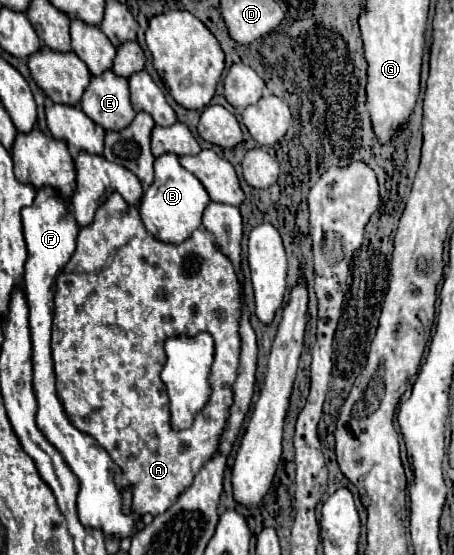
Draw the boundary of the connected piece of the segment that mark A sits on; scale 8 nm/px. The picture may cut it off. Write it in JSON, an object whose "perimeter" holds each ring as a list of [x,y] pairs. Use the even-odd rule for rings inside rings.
{"perimeter":[[[114,192],[112,196],[108,196],[108,200],[96,210],[94,222],[88,228],[82,228],[78,232],[78,240],[76,240],[76,252],[70,258],[70,262],[64,266],[62,274],[56,280],[56,296],[54,296],[54,326],[52,326],[52,356],[54,356],[54,372],[56,372],[56,388],[58,388],[58,396],[62,398],[64,410],[68,408],[68,418],[72,420],[72,424],[90,434],[92,438],[98,440],[98,444],[110,454],[110,458],[122,468],[122,476],[118,476],[118,484],[120,486],[134,486],[134,494],[132,494],[132,508],[138,514],[146,514],[150,512],[152,516],[158,516],[162,512],[166,512],[178,498],[178,494],[192,484],[194,476],[198,474],[198,470],[202,468],[202,464],[218,450],[218,440],[222,436],[224,430],[224,422],[228,418],[228,408],[232,404],[232,384],[236,380],[236,368],[238,368],[238,352],[240,352],[240,336],[238,336],[238,318],[240,318],[240,284],[236,278],[236,272],[232,268],[232,262],[214,246],[214,238],[212,234],[208,234],[204,228],[196,230],[188,240],[184,240],[182,244],[164,244],[158,242],[142,224],[140,214],[136,210],[136,206],[130,206],[124,202],[124,198]],[[196,332],[210,332],[216,344],[216,354],[214,354],[214,364],[212,364],[212,374],[210,374],[210,384],[212,384],[212,398],[206,404],[206,408],[196,416],[192,428],[182,430],[182,432],[174,432],[170,428],[170,414],[168,414],[168,394],[166,394],[166,386],[160,380],[160,370],[166,362],[166,354],[164,354],[164,340],[170,336],[178,336],[178,334],[196,334]]]}

